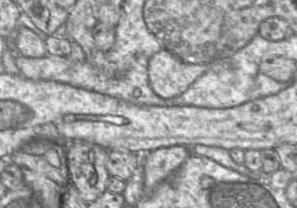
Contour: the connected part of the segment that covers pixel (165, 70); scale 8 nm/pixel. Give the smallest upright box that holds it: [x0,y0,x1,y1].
[149,48,209,99]

